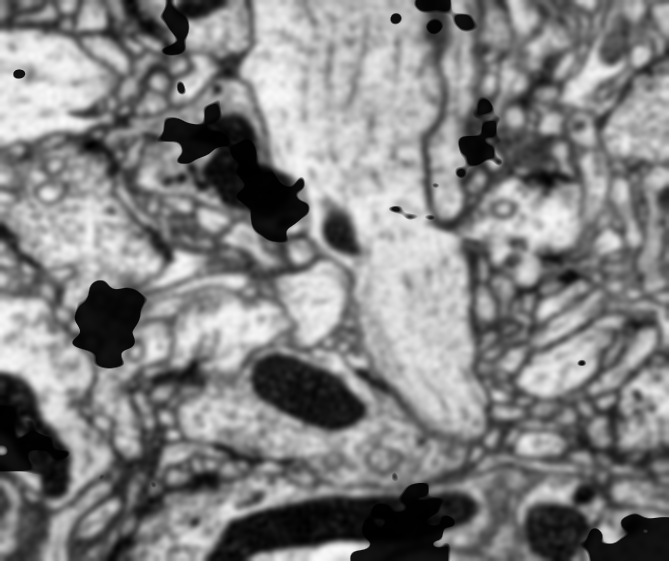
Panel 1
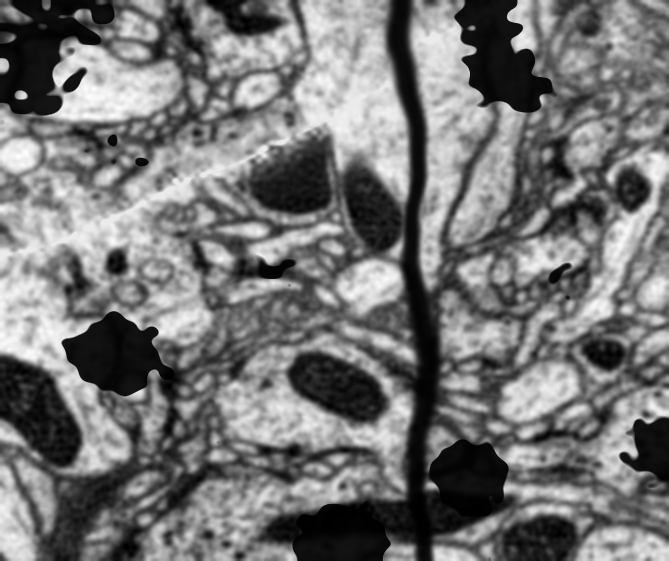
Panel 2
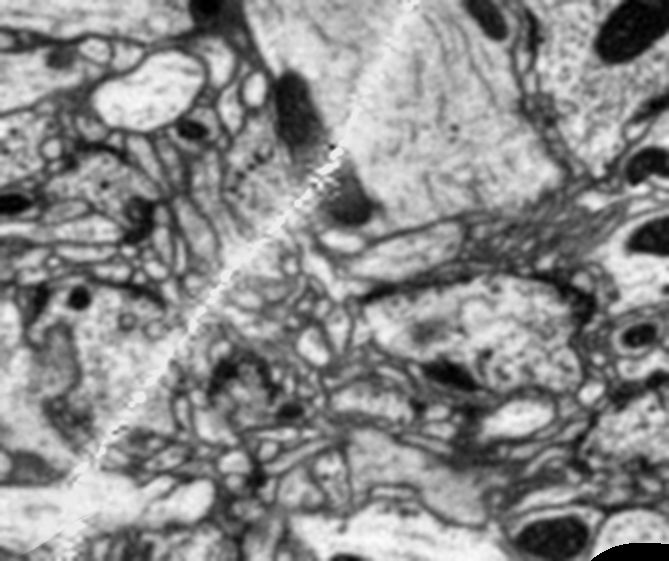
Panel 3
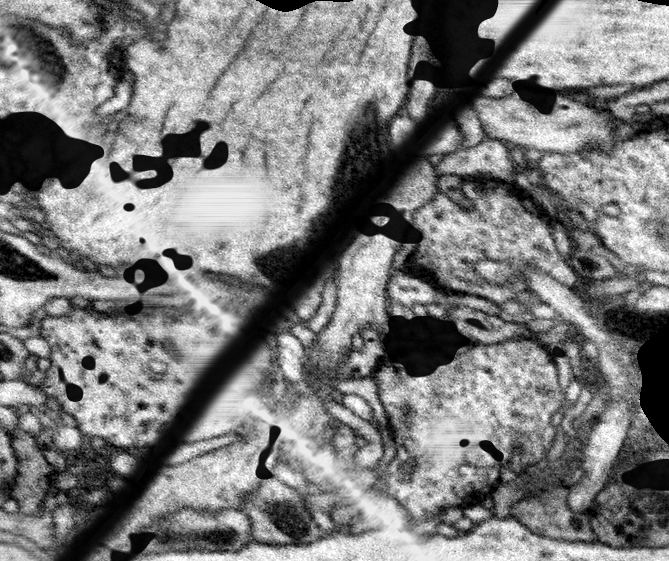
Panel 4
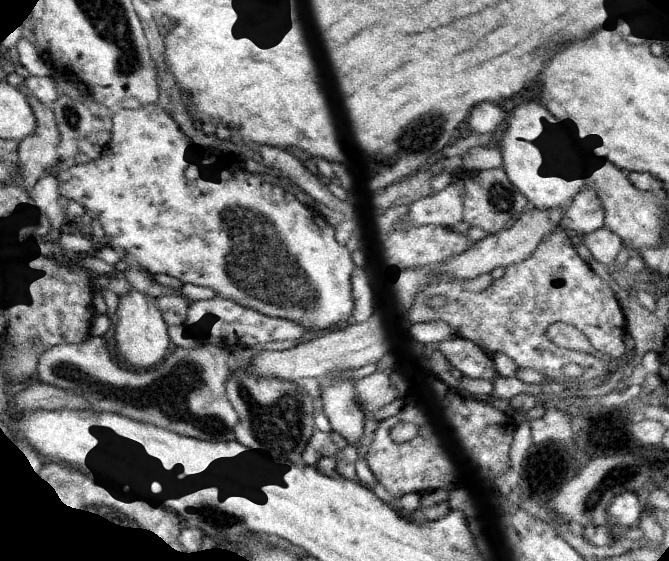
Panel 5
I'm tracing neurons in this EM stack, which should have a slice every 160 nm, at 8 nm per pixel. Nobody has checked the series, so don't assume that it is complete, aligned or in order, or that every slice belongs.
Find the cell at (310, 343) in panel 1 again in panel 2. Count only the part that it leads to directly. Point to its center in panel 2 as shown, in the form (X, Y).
(371, 283)

